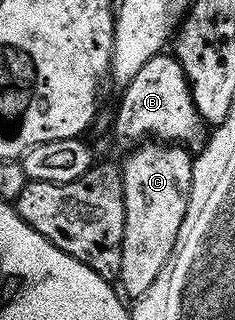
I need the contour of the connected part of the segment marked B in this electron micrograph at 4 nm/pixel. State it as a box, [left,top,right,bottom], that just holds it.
[115,54,209,150]

